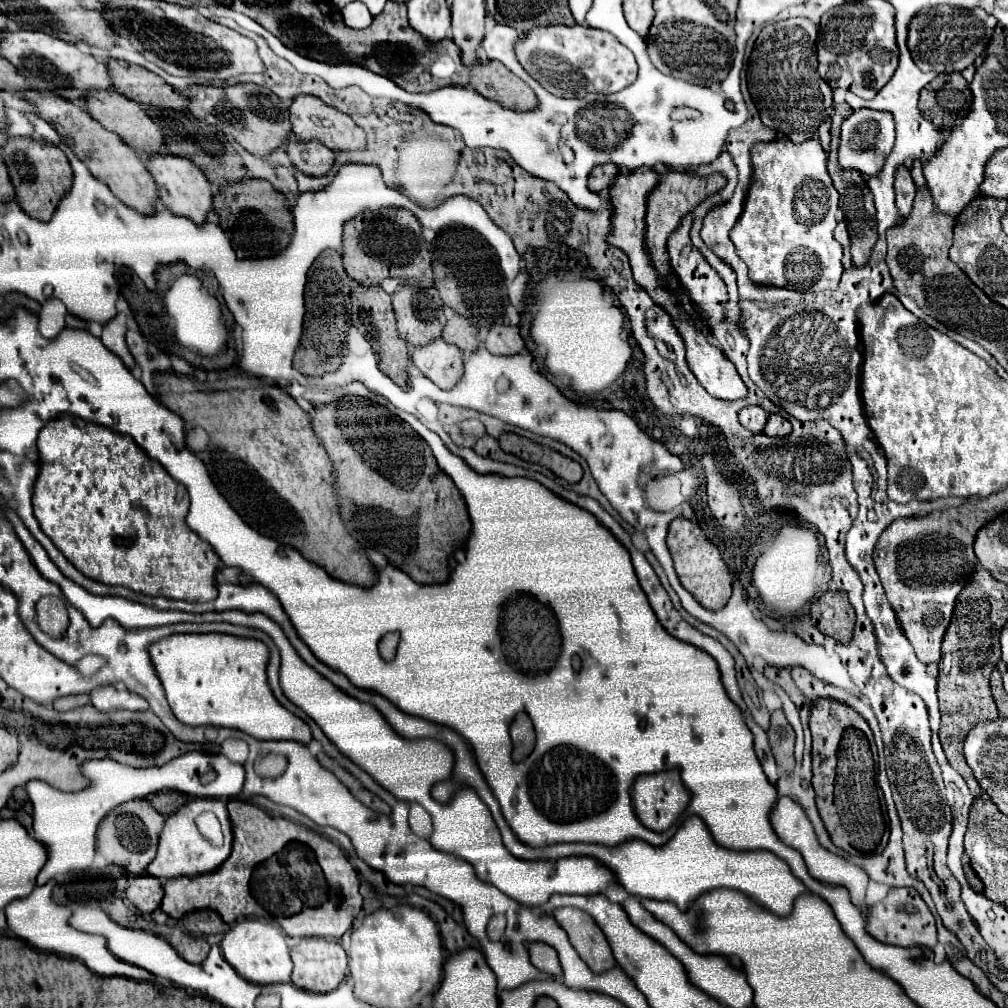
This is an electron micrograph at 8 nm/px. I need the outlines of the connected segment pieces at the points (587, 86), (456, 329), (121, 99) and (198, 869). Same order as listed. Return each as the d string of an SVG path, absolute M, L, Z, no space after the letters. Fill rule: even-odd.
M534 26L530 32L520 34L518 42L514 44L514 52L518 62L524 66L524 70L536 80L540 82L540 86L544 86L548 92L552 92L554 96L560 98L584 98L590 92L600 92L600 94L612 94L612 92L620 92L622 88L630 86L636 80L636 60L634 54L622 46L610 32L598 30L598 28L588 28L588 26Z
M454 314L454 316L444 324L442 338L444 338L448 344L456 344L460 350L476 350L478 344L480 344L478 328L476 328L468 318L462 318L460 314Z
M94 90L94 92L90 92L86 96L84 108L104 128L108 128L110 132L116 132L120 138L124 138L124 142L128 142L128 146L132 146L140 152L166 152L162 130L152 122L152 118L134 100L118 94L116 90Z
M194 798L188 804L184 804L180 810L176 810L174 814L166 816L166 824L164 824L164 830L162 830L160 842L158 842L158 854L148 864L146 872L154 874L156 878L162 878L162 880L170 880L176 876L193 877L213 872L228 858L230 850L232 850L232 830L230 830L230 820L228 820L228 812L226 812L226 802L218 800L218 798ZM202 812L214 812L218 816L222 830L224 830L224 846L214 848L200 836L196 824L194 824L194 818Z

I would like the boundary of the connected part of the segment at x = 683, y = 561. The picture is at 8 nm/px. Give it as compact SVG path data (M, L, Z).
M674 518L668 528L668 548L674 558L674 568L678 572L680 582L684 588L706 608L718 610L722 608L730 594L732 594L732 578L730 570L724 564L720 550L706 538L704 530L698 526L698 522L688 518Z

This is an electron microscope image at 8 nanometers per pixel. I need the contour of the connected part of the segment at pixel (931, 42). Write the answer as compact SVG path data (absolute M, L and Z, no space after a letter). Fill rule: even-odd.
M936 6L936 10L924 10L924 14L914 18L910 24L908 48L912 50L912 58L922 72L962 72L986 54L996 24L996 18L982 8Z

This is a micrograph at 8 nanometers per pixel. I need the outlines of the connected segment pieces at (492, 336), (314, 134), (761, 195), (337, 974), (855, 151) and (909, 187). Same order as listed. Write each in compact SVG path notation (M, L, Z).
M506 324L492 326L484 344L492 354L504 354L504 356L518 354L524 348L518 328L516 326L506 326Z
M310 94L296 96L292 100L288 112L290 112L290 122L292 122L292 132L298 140L304 140L304 142L318 140L324 146L328 146L330 150L362 150L364 148L364 142L366 142L364 130L358 128L356 122L348 114L324 104L316 96L310 96Z
M782 136L772 142L758 142L752 148L752 184L748 188L744 210L734 224L730 238L746 262L750 278L754 282L764 282L772 286L782 286L800 292L820 292L836 290L840 284L844 266L842 266L842 246L836 242L832 230L836 228L836 210L838 210L838 192L832 186L828 174L828 154L824 152L818 138L808 138L804 142L792 142Z
M302 938L298 946L292 948L292 982L298 988L312 990L312 992L330 992L334 990L344 978L346 978L346 966L348 966L348 956L344 948L340 946L338 940L328 940L328 938Z
M860 108L850 114L848 120L842 122L842 142L838 148L838 162L842 168L852 168L862 172L864 176L878 174L878 170L884 166L884 160L892 152L894 146L894 120L890 112L882 110L870 110L870 108Z
M900 166L896 170L894 190L896 190L896 206L898 206L900 214L902 214L902 218L908 218L908 214L912 210L914 196L916 196L916 184L914 184L910 172L906 170L906 166Z

